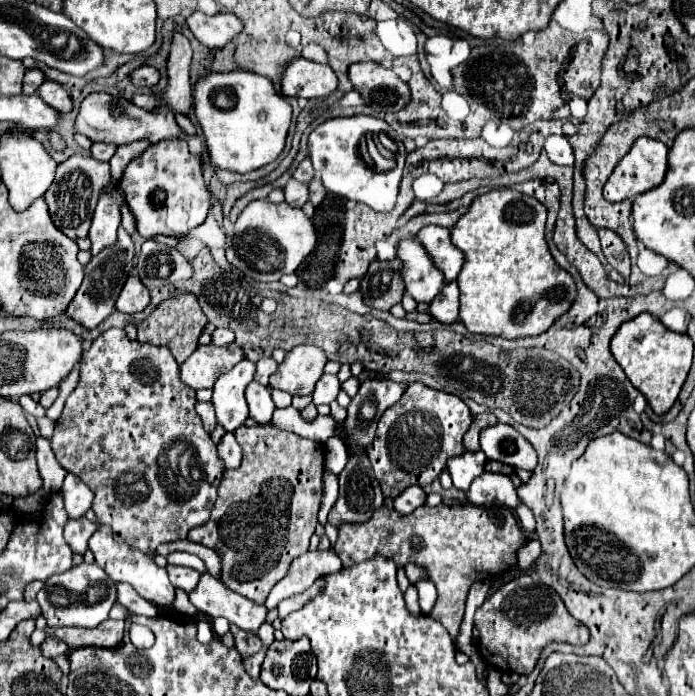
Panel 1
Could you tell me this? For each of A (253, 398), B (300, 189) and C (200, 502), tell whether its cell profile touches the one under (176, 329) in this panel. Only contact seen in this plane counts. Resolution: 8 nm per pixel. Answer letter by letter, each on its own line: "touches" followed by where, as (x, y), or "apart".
A: apart
B: apart
C: touches (162, 345)

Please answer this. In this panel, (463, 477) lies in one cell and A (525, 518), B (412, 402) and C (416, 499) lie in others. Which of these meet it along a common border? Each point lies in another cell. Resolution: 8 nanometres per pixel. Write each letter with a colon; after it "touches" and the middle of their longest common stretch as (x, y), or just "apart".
A: apart
B: touches (453, 457)
C: apart

